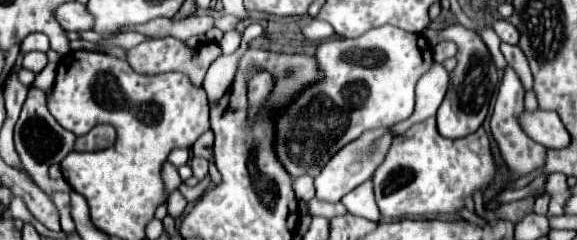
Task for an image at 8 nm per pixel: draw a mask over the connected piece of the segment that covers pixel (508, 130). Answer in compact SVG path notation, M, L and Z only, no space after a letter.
M508 68L504 78L502 78L498 98L496 98L496 106L494 106L494 112L492 112L492 118L490 118L492 136L494 136L494 140L500 148L502 160L506 162L508 170L512 172L512 178L508 180L506 188L510 188L520 176L526 176L526 174L530 174L530 172L534 172L534 170L538 170L546 164L546 152L548 150L542 144L536 144L530 136L526 136L526 132L522 130L522 126L518 122L518 116L522 114L522 110L524 110L524 88L518 82L518 76L514 74L514 70Z

